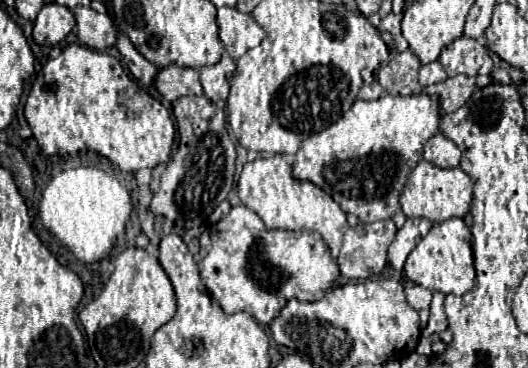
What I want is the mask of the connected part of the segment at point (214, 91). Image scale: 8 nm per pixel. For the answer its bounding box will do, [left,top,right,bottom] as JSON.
[201,54,235,104]

